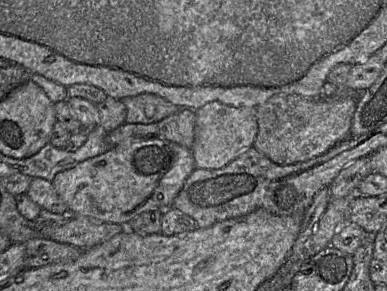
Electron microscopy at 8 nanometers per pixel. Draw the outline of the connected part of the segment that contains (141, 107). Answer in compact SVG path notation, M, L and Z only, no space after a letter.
M155 94L121 99L126 107L125 123L151 124L176 113L180 107Z

